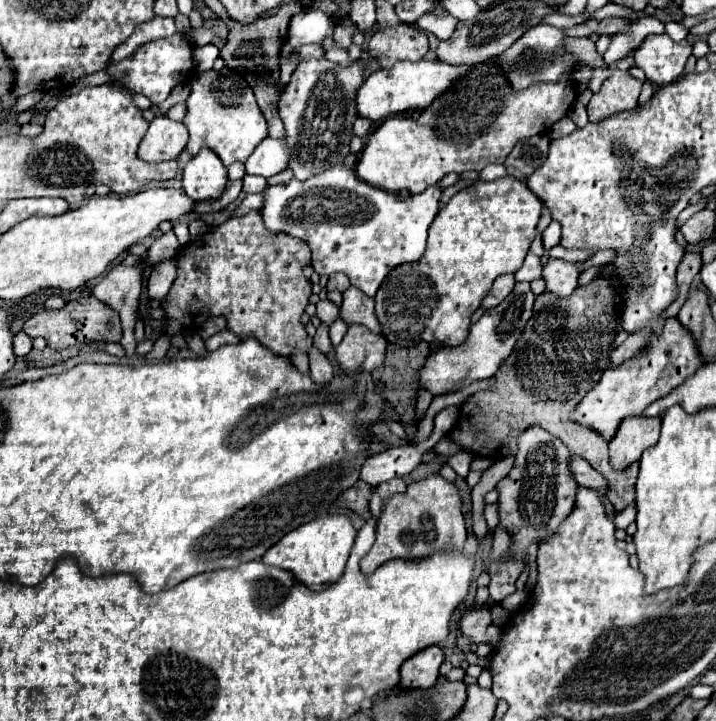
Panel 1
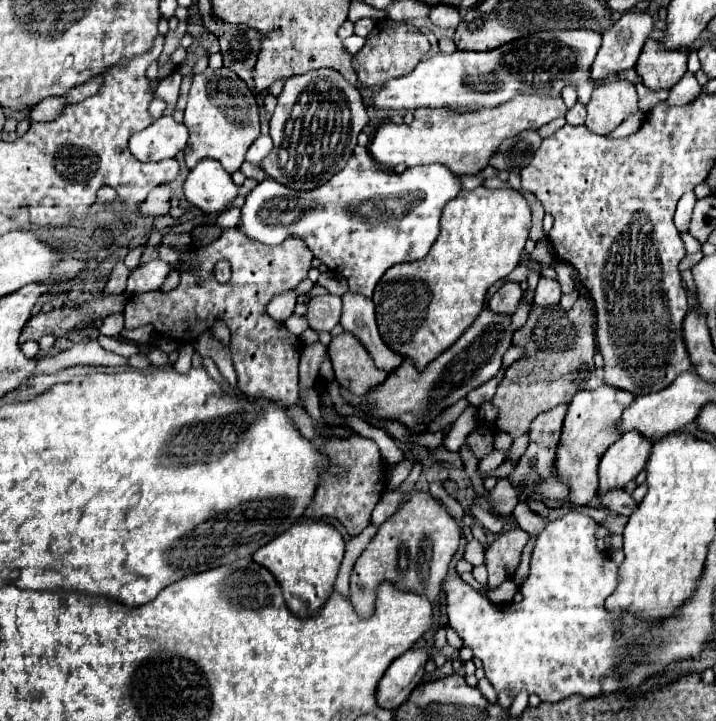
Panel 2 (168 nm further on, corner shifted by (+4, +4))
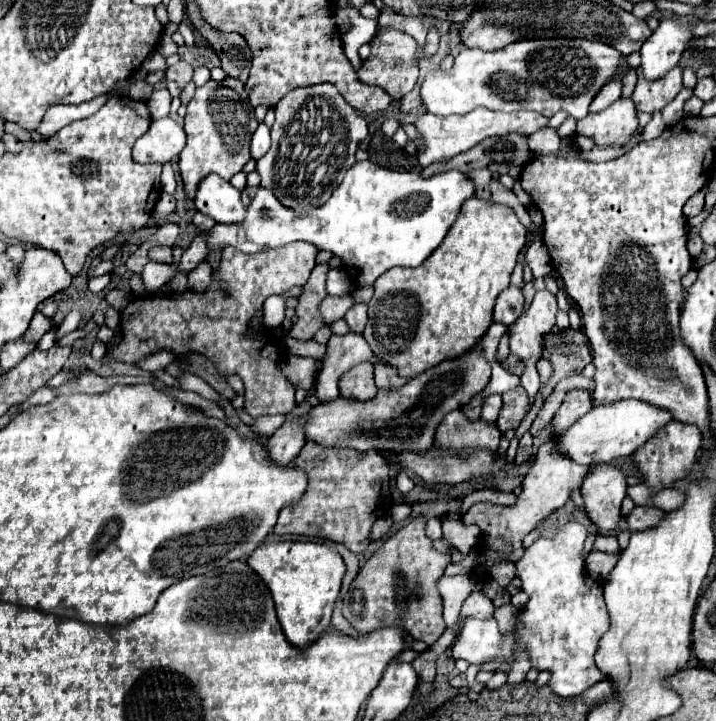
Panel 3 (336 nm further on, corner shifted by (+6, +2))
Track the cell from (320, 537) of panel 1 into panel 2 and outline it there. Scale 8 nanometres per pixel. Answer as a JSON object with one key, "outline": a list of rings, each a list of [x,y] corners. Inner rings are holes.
{"outline":[[[296,523],[272,543],[260,547],[252,557],[264,565],[280,583],[288,609],[298,617],[314,617],[334,591],[334,581],[344,559],[344,539],[328,523]]]}

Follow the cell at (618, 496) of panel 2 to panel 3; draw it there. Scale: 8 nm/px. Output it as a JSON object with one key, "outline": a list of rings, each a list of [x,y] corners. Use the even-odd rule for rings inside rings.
{"outline":[[[634,507],[628,515],[624,515],[624,521],[628,523],[628,527],[632,531],[640,531],[640,529],[650,529],[654,525],[658,525],[658,521],[662,519],[662,509],[656,507]]]}

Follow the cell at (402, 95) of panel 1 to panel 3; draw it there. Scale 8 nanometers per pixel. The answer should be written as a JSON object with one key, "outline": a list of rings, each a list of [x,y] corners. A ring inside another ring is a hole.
{"outline":[[[526,39],[506,45],[500,51],[478,51],[478,49],[464,49],[456,55],[452,69],[432,69],[428,71],[426,79],[420,87],[422,105],[426,111],[446,117],[446,115],[466,115],[476,107],[486,107],[492,111],[518,111],[530,109],[538,111],[546,117],[552,117],[560,109],[568,111],[568,115],[582,119],[588,115],[590,101],[598,93],[598,89],[616,75],[620,67],[620,53],[600,41],[588,39]]]}

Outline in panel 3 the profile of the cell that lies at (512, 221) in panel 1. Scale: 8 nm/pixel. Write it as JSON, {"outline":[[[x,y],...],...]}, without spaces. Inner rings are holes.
{"outline":[[[470,197],[462,203],[458,221],[446,233],[442,245],[418,267],[394,267],[374,283],[374,297],[368,303],[368,325],[364,339],[374,355],[394,365],[398,373],[412,379],[444,359],[452,359],[470,349],[490,327],[492,309],[498,293],[510,285],[510,275],[516,265],[518,253],[526,243],[526,227],[518,221],[516,213],[500,203]]]}

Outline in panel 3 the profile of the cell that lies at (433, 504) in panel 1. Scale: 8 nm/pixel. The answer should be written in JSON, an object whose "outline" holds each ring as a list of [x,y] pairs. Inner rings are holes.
{"outline":[[[416,515],[400,527],[384,545],[360,567],[348,593],[344,595],[344,617],[360,633],[402,623],[404,629],[428,645],[444,633],[442,597],[438,593],[438,579],[450,563],[450,553],[438,553],[432,539],[426,535],[426,517]]]}

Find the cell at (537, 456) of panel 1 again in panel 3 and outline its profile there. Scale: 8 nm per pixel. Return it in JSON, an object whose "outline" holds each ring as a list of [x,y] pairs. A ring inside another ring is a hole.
{"outline":[[[574,389],[564,397],[564,403],[556,411],[552,425],[550,425],[550,435],[566,431],[574,421],[578,421],[582,415],[586,415],[592,409],[592,397],[588,391]]]}

